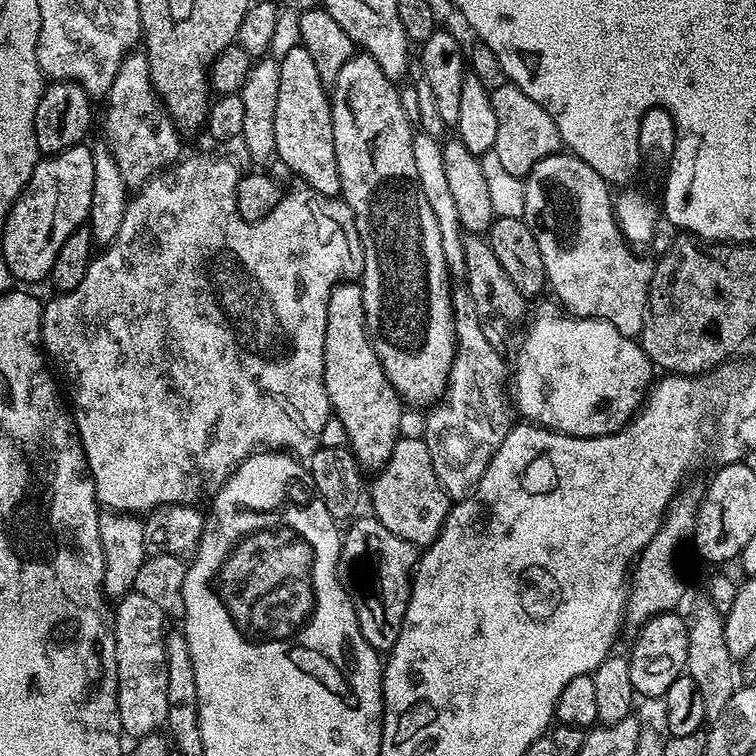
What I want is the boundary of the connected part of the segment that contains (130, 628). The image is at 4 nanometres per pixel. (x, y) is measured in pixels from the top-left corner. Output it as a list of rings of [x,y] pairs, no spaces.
[[[135,590],[114,608],[116,661],[118,662],[118,714],[122,732],[134,737],[148,736],[165,727],[168,703],[167,656],[164,649],[166,613]]]

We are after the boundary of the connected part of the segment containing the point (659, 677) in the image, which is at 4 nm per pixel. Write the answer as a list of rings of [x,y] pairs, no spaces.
[[[679,611],[663,612],[639,625],[632,653],[627,653],[630,682],[637,697],[656,696],[662,698],[674,686],[679,676],[685,675],[688,666],[688,626]]]

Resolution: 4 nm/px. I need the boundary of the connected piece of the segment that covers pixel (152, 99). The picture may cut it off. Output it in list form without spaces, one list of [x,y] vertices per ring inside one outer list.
[[[133,50],[124,57],[122,66],[108,91],[106,103],[108,103],[108,113],[104,116],[104,128],[108,131],[106,140],[110,145],[110,151],[116,160],[118,170],[122,170],[122,178],[130,190],[143,189],[149,180],[163,173],[169,166],[175,165],[182,156],[180,153],[181,133],[173,124],[172,117],[165,112],[159,96],[152,90],[148,57],[143,51]]]

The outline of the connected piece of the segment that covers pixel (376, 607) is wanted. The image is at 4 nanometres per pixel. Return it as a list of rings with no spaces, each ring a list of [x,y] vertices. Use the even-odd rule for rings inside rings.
[[[361,515],[347,525],[348,532],[346,528],[340,545],[340,558],[350,585],[352,604],[360,620],[360,636],[377,652],[387,654],[398,642],[400,627],[406,618],[418,548],[398,538],[398,534],[390,534],[375,515],[367,515]]]

